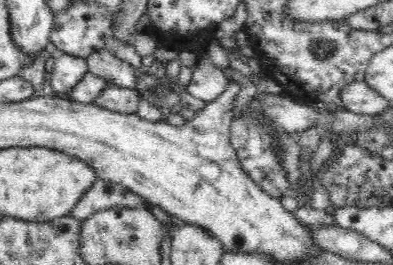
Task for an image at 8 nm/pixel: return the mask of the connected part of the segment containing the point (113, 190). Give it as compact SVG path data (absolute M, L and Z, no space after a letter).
M97 177L97 180L93 182L93 186L82 194L78 203L70 210L70 215L82 221L94 212L112 208L113 205L145 208L144 199L138 194L119 184L101 180Z

